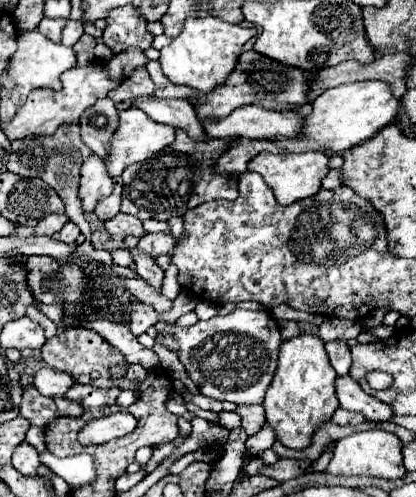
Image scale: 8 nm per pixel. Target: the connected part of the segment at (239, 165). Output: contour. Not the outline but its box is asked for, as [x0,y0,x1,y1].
[216,139,284,175]

